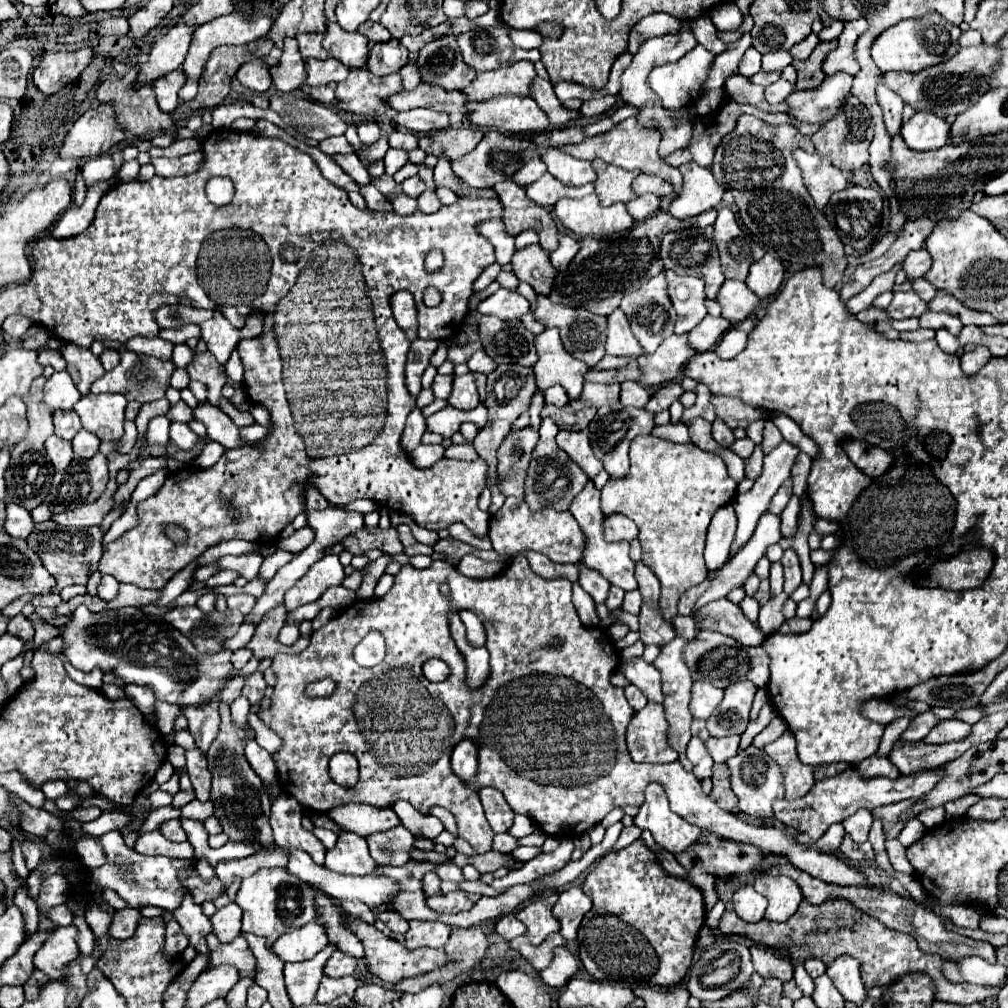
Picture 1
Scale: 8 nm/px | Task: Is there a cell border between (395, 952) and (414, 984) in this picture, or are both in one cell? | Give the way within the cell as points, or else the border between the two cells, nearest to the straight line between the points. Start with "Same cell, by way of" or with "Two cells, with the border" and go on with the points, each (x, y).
Two cells, with the border (390, 986), (391, 984), (398, 983), (398, 981), (402, 981), (402, 979), (425, 975), (450, 964), (452, 958), (446, 953), (444, 948)

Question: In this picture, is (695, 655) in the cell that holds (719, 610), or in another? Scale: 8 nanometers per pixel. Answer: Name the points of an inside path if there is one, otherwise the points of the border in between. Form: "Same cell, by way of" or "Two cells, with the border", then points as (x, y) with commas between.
Two cells, with the border (701, 630), (717, 631), (718, 633), (729, 635), (730, 637), (736, 639), (738, 643), (741, 643), (746, 647), (763, 646)

